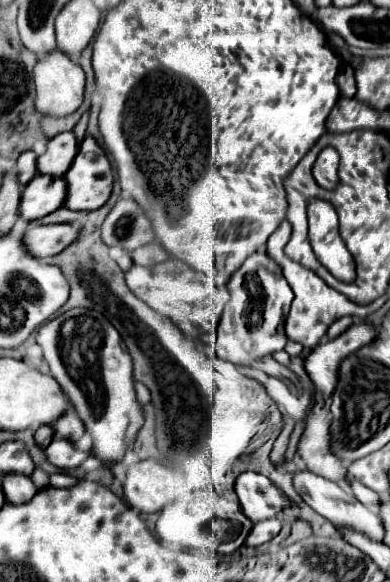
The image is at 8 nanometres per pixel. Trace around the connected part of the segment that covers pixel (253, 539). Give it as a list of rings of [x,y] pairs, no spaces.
[[[262,520],[252,526],[250,536],[246,538],[244,546],[260,546],[268,540],[272,540],[280,532],[280,522],[278,520]]]

